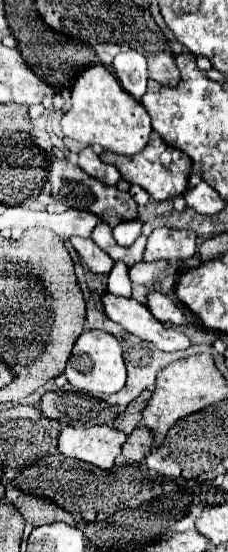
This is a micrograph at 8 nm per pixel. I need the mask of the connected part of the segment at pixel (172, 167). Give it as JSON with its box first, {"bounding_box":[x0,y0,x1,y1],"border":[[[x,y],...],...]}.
{"bounding_box":[101,133,193,201],"border":[[[155,133],[151,135],[149,143],[145,145],[145,149],[141,153],[125,157],[125,155],[115,155],[111,151],[103,151],[101,161],[115,165],[125,181],[143,187],[155,201],[165,201],[165,199],[183,195],[183,191],[189,187],[187,179],[191,175],[191,165],[193,165],[193,161],[185,153],[165,145],[165,141],[161,137],[157,137]]]}

